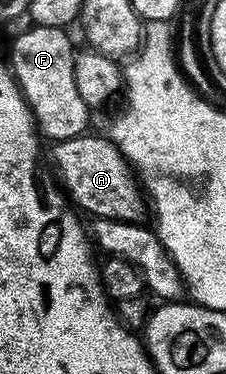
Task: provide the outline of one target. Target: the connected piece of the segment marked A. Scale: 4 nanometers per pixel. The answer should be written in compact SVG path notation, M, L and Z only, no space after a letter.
M87 132L63 142L54 142L53 173L67 199L83 215L141 223L148 214L148 198L135 171L109 137L97 138Z

